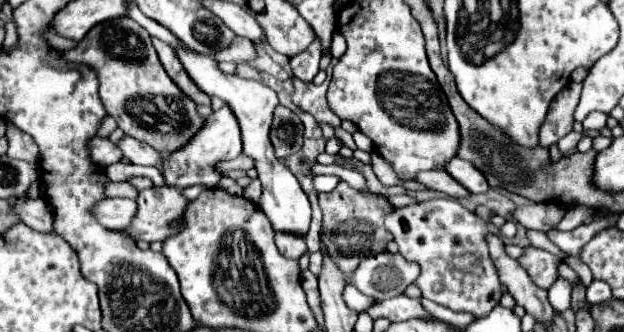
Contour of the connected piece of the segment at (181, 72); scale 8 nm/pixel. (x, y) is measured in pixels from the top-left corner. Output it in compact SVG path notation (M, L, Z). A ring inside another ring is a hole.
M152 38L152 44L154 44L154 48L156 48L156 52L158 52L158 58L160 58L160 62L164 64L166 72L168 72L170 78L174 80L174 84L178 84L178 88L182 88L182 92L186 92L196 104L210 104L210 96L206 96L206 94L190 80L190 76L186 74L182 62L178 60L176 52L174 52L168 44L164 44L162 40L158 40L158 38Z

